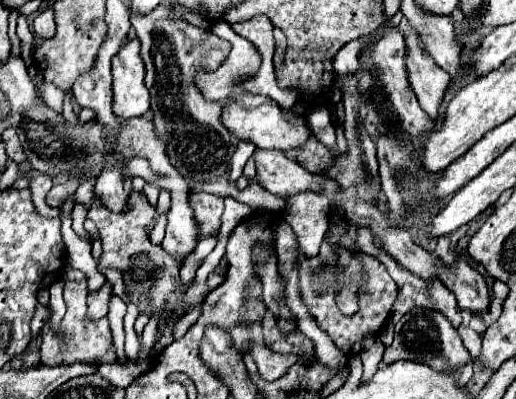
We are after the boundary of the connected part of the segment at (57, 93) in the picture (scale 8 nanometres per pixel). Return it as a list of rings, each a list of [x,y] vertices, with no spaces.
[[[42,83],[40,85],[40,91],[44,91],[44,99],[46,99],[46,105],[56,109],[60,115],[62,115],[62,103],[64,103],[64,93],[60,89],[56,89],[56,85],[48,85],[48,83]]]

